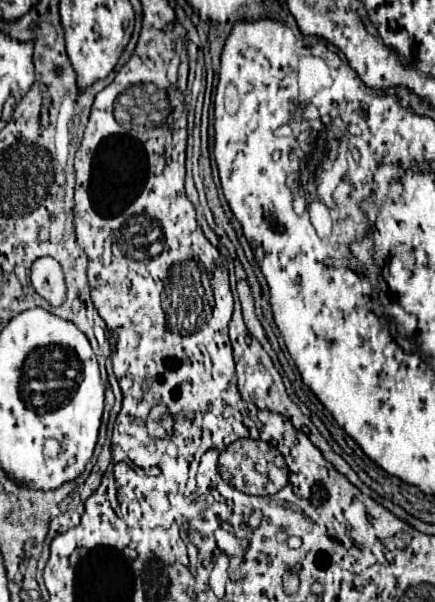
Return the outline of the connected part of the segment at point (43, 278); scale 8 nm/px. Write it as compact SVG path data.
M41 257L31 267L33 289L51 305L59 307L65 301L65 281L61 265L51 257Z

